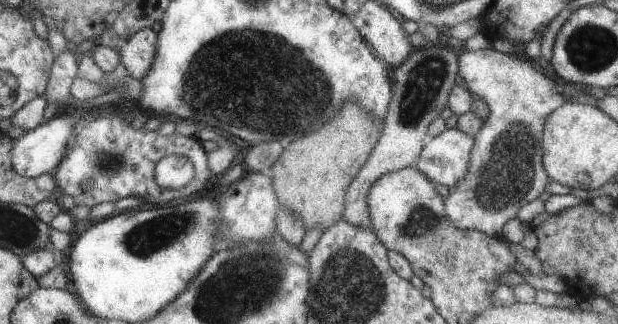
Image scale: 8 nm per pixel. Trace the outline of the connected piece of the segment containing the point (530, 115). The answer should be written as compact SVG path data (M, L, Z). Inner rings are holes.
M492 47L466 49L459 57L458 75L475 97L485 100L490 112L474 135L467 173L444 198L444 214L457 229L479 230L497 237L521 206L539 198L550 182L542 164L542 129L546 117L567 100L556 83L529 62Z

